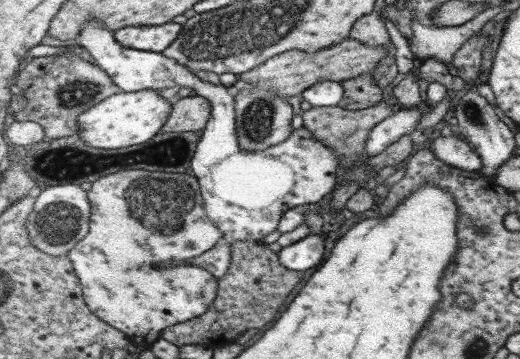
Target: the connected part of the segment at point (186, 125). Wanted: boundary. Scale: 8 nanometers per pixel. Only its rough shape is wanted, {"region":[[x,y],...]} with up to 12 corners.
{"region":[[175,98],[160,133],[204,129],[210,103]]}

